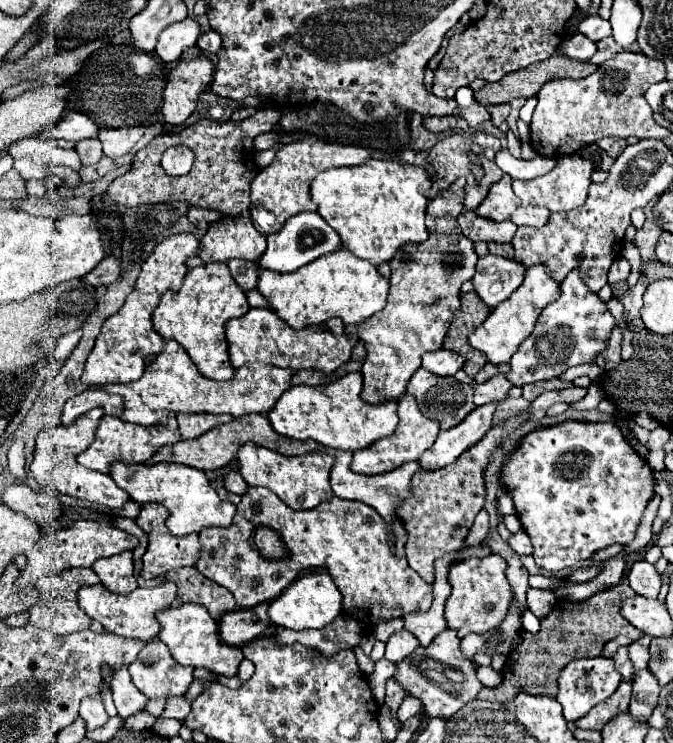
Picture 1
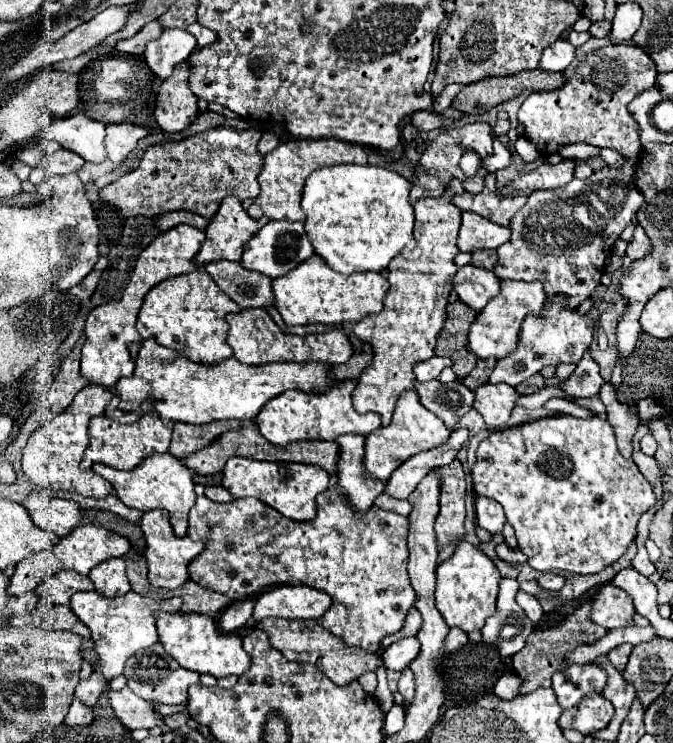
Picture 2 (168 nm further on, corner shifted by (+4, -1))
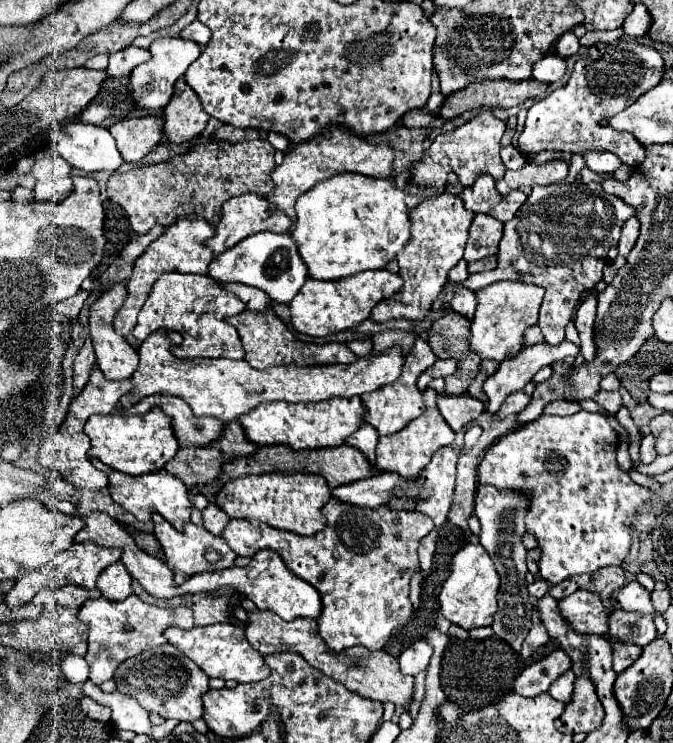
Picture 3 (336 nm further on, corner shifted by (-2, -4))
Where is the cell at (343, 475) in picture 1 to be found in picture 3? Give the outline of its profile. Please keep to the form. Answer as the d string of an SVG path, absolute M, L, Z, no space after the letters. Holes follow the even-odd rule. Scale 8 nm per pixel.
M369 423L363 425L363 429L359 429L359 433L353 433L351 437L347 437L347 445L359 449L367 461L375 467L375 447L377 447L377 439L379 439L379 433L375 427L371 427Z

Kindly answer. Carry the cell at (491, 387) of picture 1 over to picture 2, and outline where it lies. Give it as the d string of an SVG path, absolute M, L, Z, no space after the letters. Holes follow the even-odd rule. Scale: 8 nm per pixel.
M483 384L475 390L473 408L483 416L489 428L503 428L515 408L517 390L509 384Z

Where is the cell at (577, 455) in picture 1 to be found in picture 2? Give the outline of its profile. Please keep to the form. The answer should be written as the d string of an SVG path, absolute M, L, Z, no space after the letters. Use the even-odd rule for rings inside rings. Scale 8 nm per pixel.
M557 414L557 416L547 416L547 418L539 418L521 426L513 426L513 428L505 428L505 430L495 430L491 432L491 436L487 436L479 448L477 448L477 460L471 468L471 474L475 476L475 492L479 496L487 496L495 502L499 502L505 510L505 518L507 522L513 526L515 536L517 536L517 546L519 550L527 556L527 564L539 572L551 572L551 570L563 570L563 572L573 572L573 574L595 574L607 566L611 566L617 558L621 558L625 554L625 550L629 548L629 544L635 540L637 536L637 522L639 518L655 506L657 498L655 492L651 488L651 484L645 480L645 476L639 472L639 468L635 466L633 460L625 460L615 444L615 434L613 428L607 420L599 418L599 416L589 416L589 418L575 418L569 414Z

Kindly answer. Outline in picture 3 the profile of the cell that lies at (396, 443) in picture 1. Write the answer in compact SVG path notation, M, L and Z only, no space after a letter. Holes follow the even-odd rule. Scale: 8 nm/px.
M425 389L423 401L425 401L425 413L423 415L413 419L401 431L397 431L393 435L379 437L377 463L375 463L379 471L395 471L395 473L401 473L403 477L415 477L431 461L431 457L437 449L447 447L455 441L455 433L451 431L451 427L445 423L445 419L441 417L441 413L437 409L437 393L433 389Z

